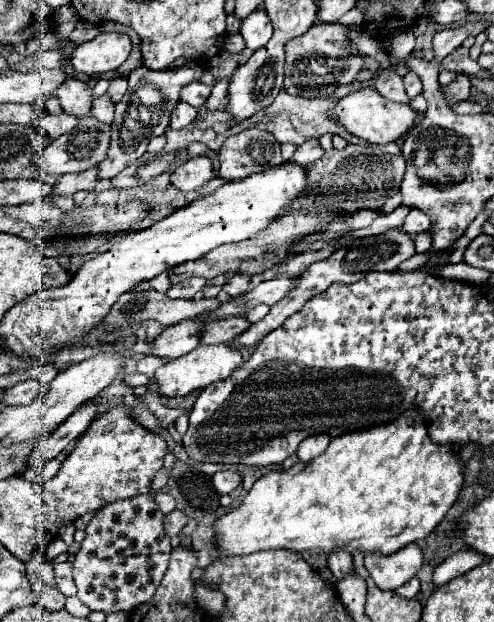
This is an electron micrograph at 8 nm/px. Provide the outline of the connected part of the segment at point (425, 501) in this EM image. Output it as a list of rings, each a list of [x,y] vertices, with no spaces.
[[[402,413],[398,419],[390,421],[390,423],[380,423],[362,431],[354,431],[354,433],[346,433],[340,435],[336,439],[330,441],[328,449],[324,453],[320,453],[316,459],[308,461],[308,463],[294,463],[290,469],[286,471],[272,471],[264,477],[260,477],[254,487],[250,489],[250,493],[246,495],[246,499],[242,501],[242,505],[238,509],[234,509],[232,513],[226,513],[222,519],[218,519],[218,523],[214,525],[214,533],[218,535],[218,547],[216,553],[220,557],[226,555],[248,555],[254,551],[262,551],[262,549],[290,549],[290,551],[314,551],[314,553],[330,553],[334,549],[348,549],[350,553],[354,553],[356,549],[366,551],[382,551],[384,555],[396,553],[398,549],[402,549],[408,543],[414,543],[416,539],[426,537],[448,513],[448,509],[454,505],[460,489],[464,483],[464,465],[460,463],[458,457],[458,447],[454,445],[438,445],[430,439],[428,435],[428,427],[426,421],[420,417],[420,413]]]

